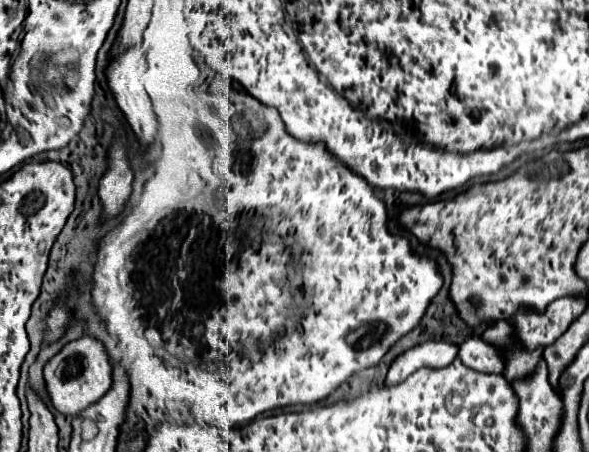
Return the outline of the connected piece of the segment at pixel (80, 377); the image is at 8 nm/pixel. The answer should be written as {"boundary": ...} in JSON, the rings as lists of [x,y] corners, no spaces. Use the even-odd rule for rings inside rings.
{"boundary":[[[81,337],[69,341],[43,369],[45,387],[53,407],[69,417],[77,417],[89,405],[97,403],[111,387],[111,365],[105,355],[105,349],[99,341],[91,337]]]}

